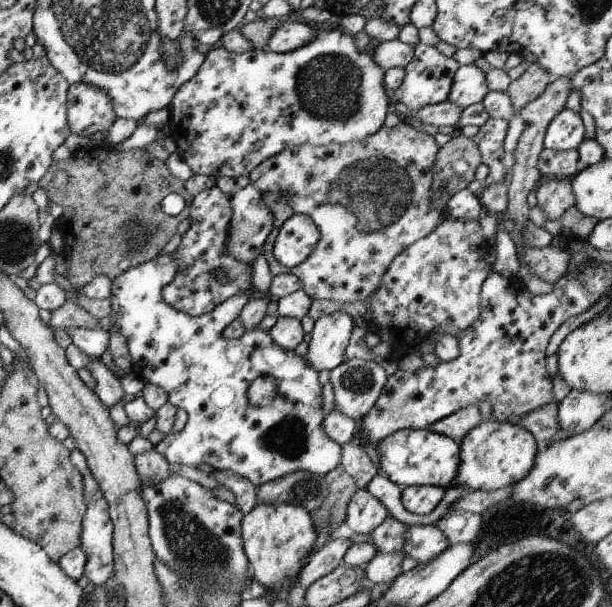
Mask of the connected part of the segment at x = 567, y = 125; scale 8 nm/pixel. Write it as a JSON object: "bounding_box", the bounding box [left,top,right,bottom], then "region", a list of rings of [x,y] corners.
{"bounding_box":[543,108,584,151],"region":[[[564,108],[548,123],[543,137],[543,147],[554,151],[575,150],[582,139],[584,139],[584,127],[580,116]]]}

